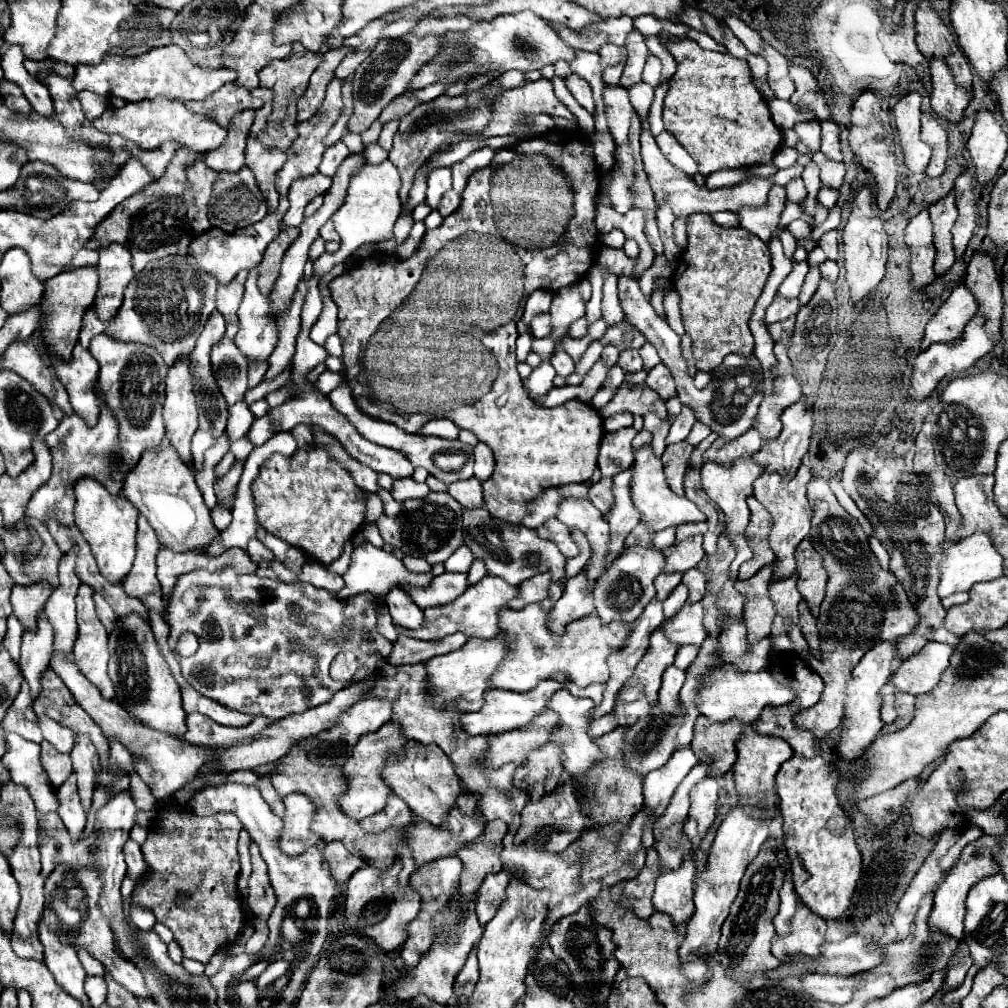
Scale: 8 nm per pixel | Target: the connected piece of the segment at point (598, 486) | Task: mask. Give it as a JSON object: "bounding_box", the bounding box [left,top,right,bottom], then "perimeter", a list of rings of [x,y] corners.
{"bounding_box":[588,477,614,513],"perimeter":[[[612,477],[600,479],[598,483],[594,483],[588,491],[588,499],[602,511],[608,513],[612,509],[614,503],[614,495],[612,495]]]}

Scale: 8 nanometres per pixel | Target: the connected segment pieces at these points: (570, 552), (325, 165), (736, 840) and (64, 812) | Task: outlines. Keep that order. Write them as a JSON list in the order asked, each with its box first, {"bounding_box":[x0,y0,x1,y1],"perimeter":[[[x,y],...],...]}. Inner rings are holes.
[{"bounding_box":[536,517,578,557],"perimeter":[[[554,517],[548,519],[548,521],[542,523],[536,531],[538,531],[538,535],[540,535],[542,539],[548,539],[548,541],[556,543],[558,549],[560,549],[560,553],[562,553],[564,557],[576,557],[576,555],[578,555],[578,547],[574,545],[574,541],[572,541],[572,537],[570,537],[568,527],[566,527],[564,523],[560,523],[558,519],[554,519]]]},{"bounding_box":[318,141,350,177],"perimeter":[[[338,141],[336,145],[332,145],[332,147],[326,149],[318,171],[324,173],[324,175],[328,175],[328,177],[334,177],[334,175],[336,175],[336,169],[340,167],[340,163],[342,163],[348,155],[350,155],[348,147],[346,147],[342,141]]]},{"bounding_box":[678,807,783,987],"perimeter":[[[742,807],[734,809],[728,813],[724,823],[717,830],[713,845],[708,857],[708,865],[704,873],[700,875],[696,883],[696,893],[694,893],[694,903],[696,903],[696,913],[686,925],[686,937],[678,949],[680,955],[680,971],[684,973],[686,979],[696,983],[698,987],[704,985],[710,979],[710,969],[706,957],[712,957],[718,951],[718,939],[720,939],[720,929],[722,923],[726,921],[730,913],[730,905],[736,899],[740,879],[744,875],[746,865],[756,857],[760,851],[762,843],[771,837],[778,841],[783,840],[783,819],[779,809],[777,815],[772,819],[750,819]]]},{"bounding_box":[58,775,86,843],"perimeter":[[[72,775],[64,785],[58,787],[58,799],[60,799],[60,807],[58,807],[58,815],[64,821],[70,839],[76,843],[86,827],[86,813],[82,809],[80,797],[78,797],[78,789],[76,789],[76,777]]]}]

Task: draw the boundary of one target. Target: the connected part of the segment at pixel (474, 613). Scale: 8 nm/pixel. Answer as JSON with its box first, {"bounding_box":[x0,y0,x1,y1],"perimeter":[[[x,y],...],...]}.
{"bounding_box":[396,575,516,641],"perimeter":[[[486,575],[482,581],[478,581],[476,585],[470,585],[468,591],[460,597],[456,597],[450,603],[444,605],[436,605],[436,607],[428,607],[424,609],[424,623],[420,629],[416,631],[408,631],[408,629],[400,629],[396,627],[398,633],[404,633],[408,637],[416,637],[416,639],[424,639],[424,641],[432,641],[432,639],[442,639],[450,633],[464,633],[468,637],[482,637],[482,639],[492,639],[500,633],[498,629],[498,611],[502,607],[506,607],[506,601],[510,601],[516,595],[516,587],[508,585],[504,579],[500,577],[492,577]]]}

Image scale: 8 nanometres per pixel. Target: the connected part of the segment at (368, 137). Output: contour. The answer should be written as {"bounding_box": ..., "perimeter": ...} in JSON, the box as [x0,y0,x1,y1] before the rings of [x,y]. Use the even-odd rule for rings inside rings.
{"bounding_box":[362,121,382,145],"perimeter":[[[380,121],[372,123],[372,127],[370,127],[368,131],[364,131],[364,133],[362,133],[362,141],[364,141],[364,145],[376,143],[376,141],[378,141],[378,137],[380,137],[380,131],[382,131],[382,125],[380,125]]]}

